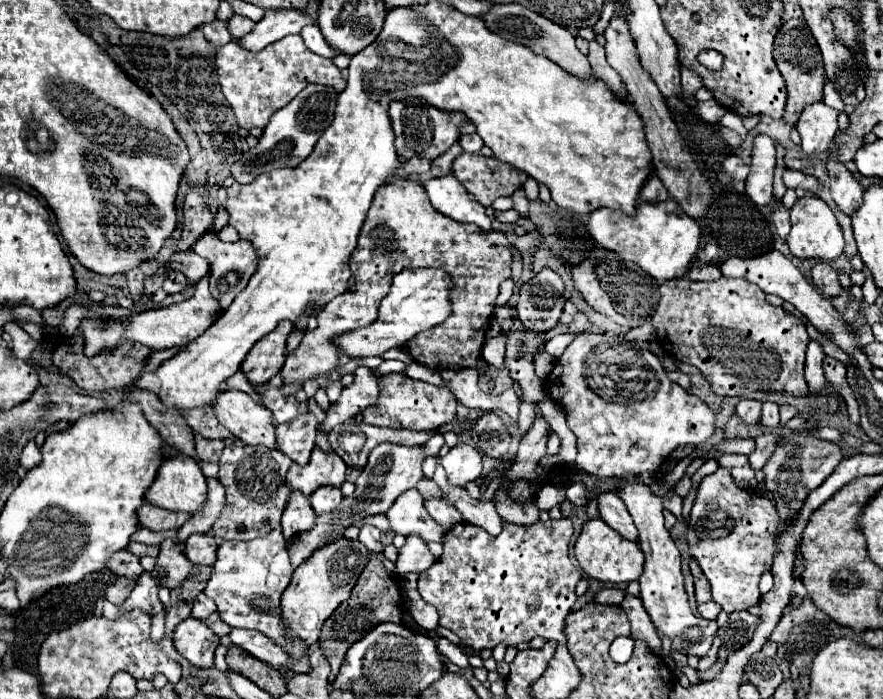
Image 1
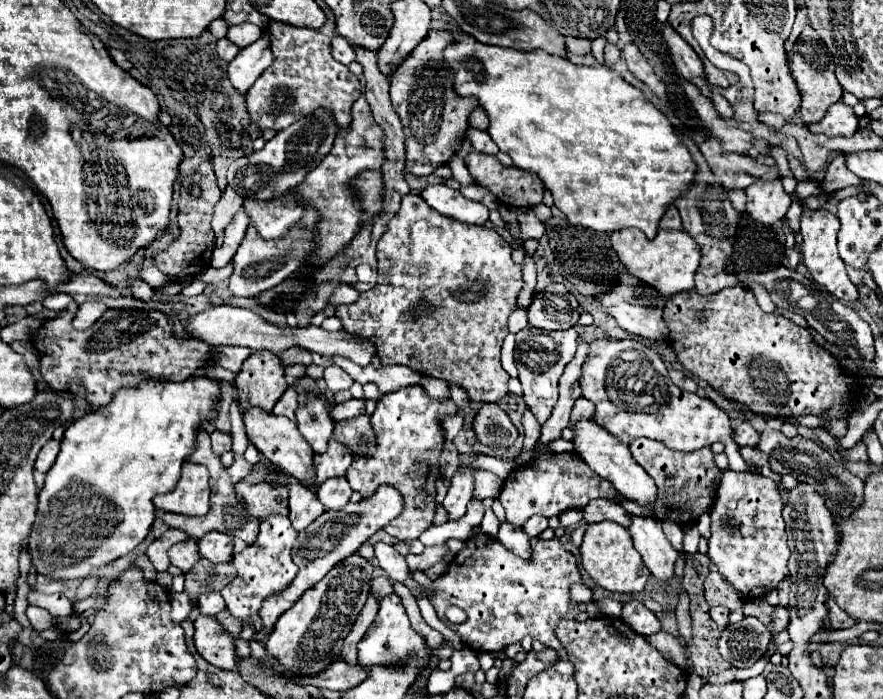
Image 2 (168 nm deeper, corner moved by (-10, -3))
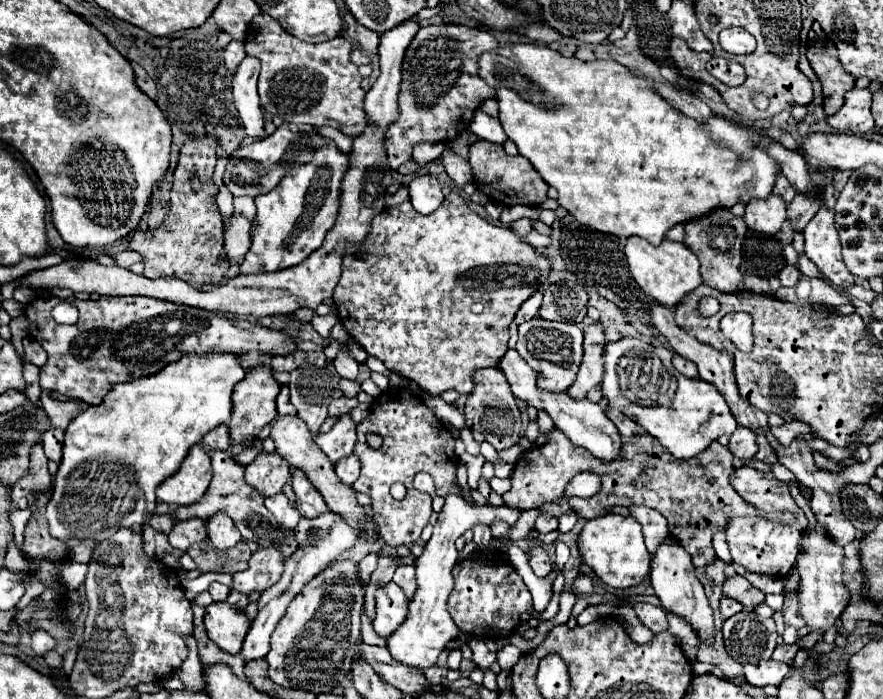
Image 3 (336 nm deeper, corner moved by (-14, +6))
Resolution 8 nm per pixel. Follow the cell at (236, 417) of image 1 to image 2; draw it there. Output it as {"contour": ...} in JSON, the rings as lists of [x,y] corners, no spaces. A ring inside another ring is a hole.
{"contour":[[[250,408],[244,412],[244,426],[246,426],[248,440],[258,448],[260,454],[264,454],[266,460],[284,468],[284,472],[292,474],[298,482],[306,484],[308,488],[314,488],[314,484],[312,484],[312,448],[308,448],[308,442],[300,436],[300,432],[292,420],[288,420],[286,416],[276,416],[262,408]]]}

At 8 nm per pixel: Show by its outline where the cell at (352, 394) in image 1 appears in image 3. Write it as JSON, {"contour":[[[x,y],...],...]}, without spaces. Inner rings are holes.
{"contour":[[[340,397],[340,399],[334,399],[330,405],[328,405],[328,415],[330,417],[340,417],[340,415],[346,415],[350,413],[354,407],[358,405],[358,399],[356,397]]]}

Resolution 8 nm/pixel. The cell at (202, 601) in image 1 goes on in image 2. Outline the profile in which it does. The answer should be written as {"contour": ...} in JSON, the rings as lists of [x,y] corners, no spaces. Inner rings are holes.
{"contour":[[[208,592],[198,600],[198,608],[200,614],[204,616],[216,616],[220,610],[224,610],[224,598],[220,596],[220,592]]]}

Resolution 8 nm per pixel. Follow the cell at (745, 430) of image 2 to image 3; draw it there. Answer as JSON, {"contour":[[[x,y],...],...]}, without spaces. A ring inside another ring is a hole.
{"contour":[[[738,427],[732,435],[730,435],[730,443],[728,443],[730,453],[740,459],[740,461],[748,461],[758,453],[758,445],[756,445],[756,435],[752,435],[752,431],[744,431],[744,427]]]}

